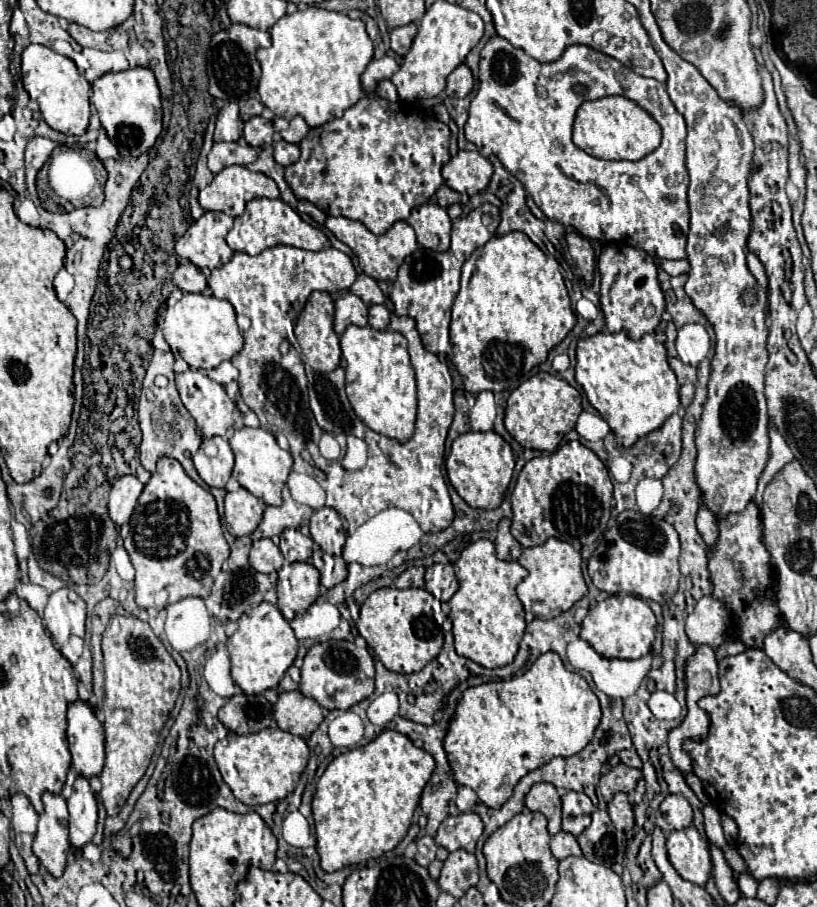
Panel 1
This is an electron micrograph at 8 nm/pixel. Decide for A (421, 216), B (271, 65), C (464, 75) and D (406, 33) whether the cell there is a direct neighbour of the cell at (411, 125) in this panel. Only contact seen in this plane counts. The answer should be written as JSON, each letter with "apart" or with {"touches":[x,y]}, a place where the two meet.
{"A":{"touches":[417,206]},"B":{"touches":[341,115]},"C":"apart","D":"apart"}

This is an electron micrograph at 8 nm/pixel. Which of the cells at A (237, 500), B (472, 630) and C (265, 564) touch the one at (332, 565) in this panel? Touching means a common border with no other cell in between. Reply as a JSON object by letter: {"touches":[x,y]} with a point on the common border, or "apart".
{"A":"apart","B":"apart","C":"apart"}

